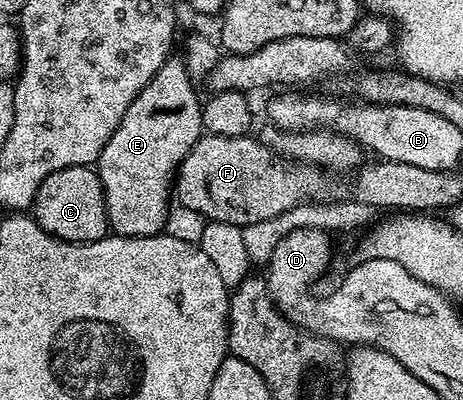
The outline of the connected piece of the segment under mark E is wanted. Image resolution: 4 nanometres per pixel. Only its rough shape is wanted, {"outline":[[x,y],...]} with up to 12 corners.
{"outline":[[169,57],[95,170],[117,237],[165,232],[180,161],[205,132]]}

